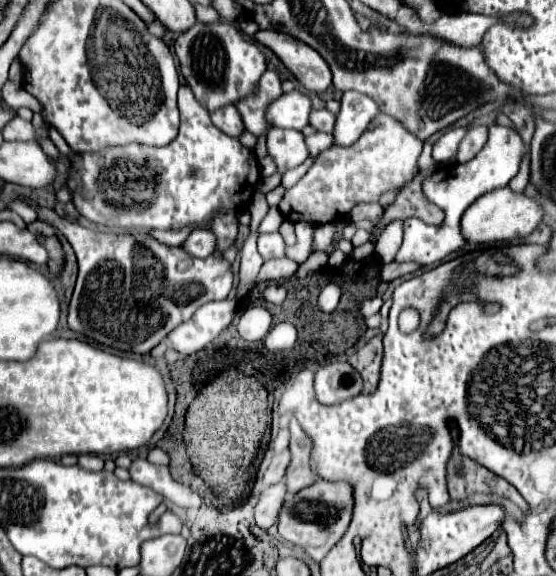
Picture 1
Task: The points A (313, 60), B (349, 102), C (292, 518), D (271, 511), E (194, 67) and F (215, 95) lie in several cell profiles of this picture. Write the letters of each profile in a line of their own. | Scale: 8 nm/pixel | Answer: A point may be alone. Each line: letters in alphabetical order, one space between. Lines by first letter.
A
B
C
D
E F

